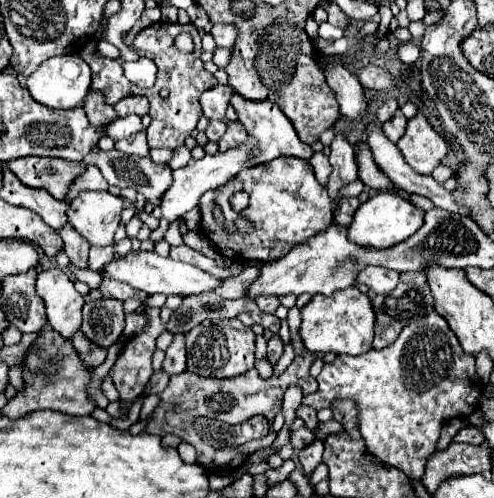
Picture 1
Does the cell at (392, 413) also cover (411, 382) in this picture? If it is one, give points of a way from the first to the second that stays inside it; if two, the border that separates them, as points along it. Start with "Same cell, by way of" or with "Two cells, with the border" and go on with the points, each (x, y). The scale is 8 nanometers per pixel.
Same cell, by way of (405, 399)

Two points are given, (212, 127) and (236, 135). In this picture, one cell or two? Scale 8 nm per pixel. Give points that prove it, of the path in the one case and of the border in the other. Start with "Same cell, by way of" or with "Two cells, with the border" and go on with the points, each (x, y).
Two cells, with the border (218, 142), (223, 137), (223, 134), (225, 134), (225, 132), (227, 131), (228, 122)

